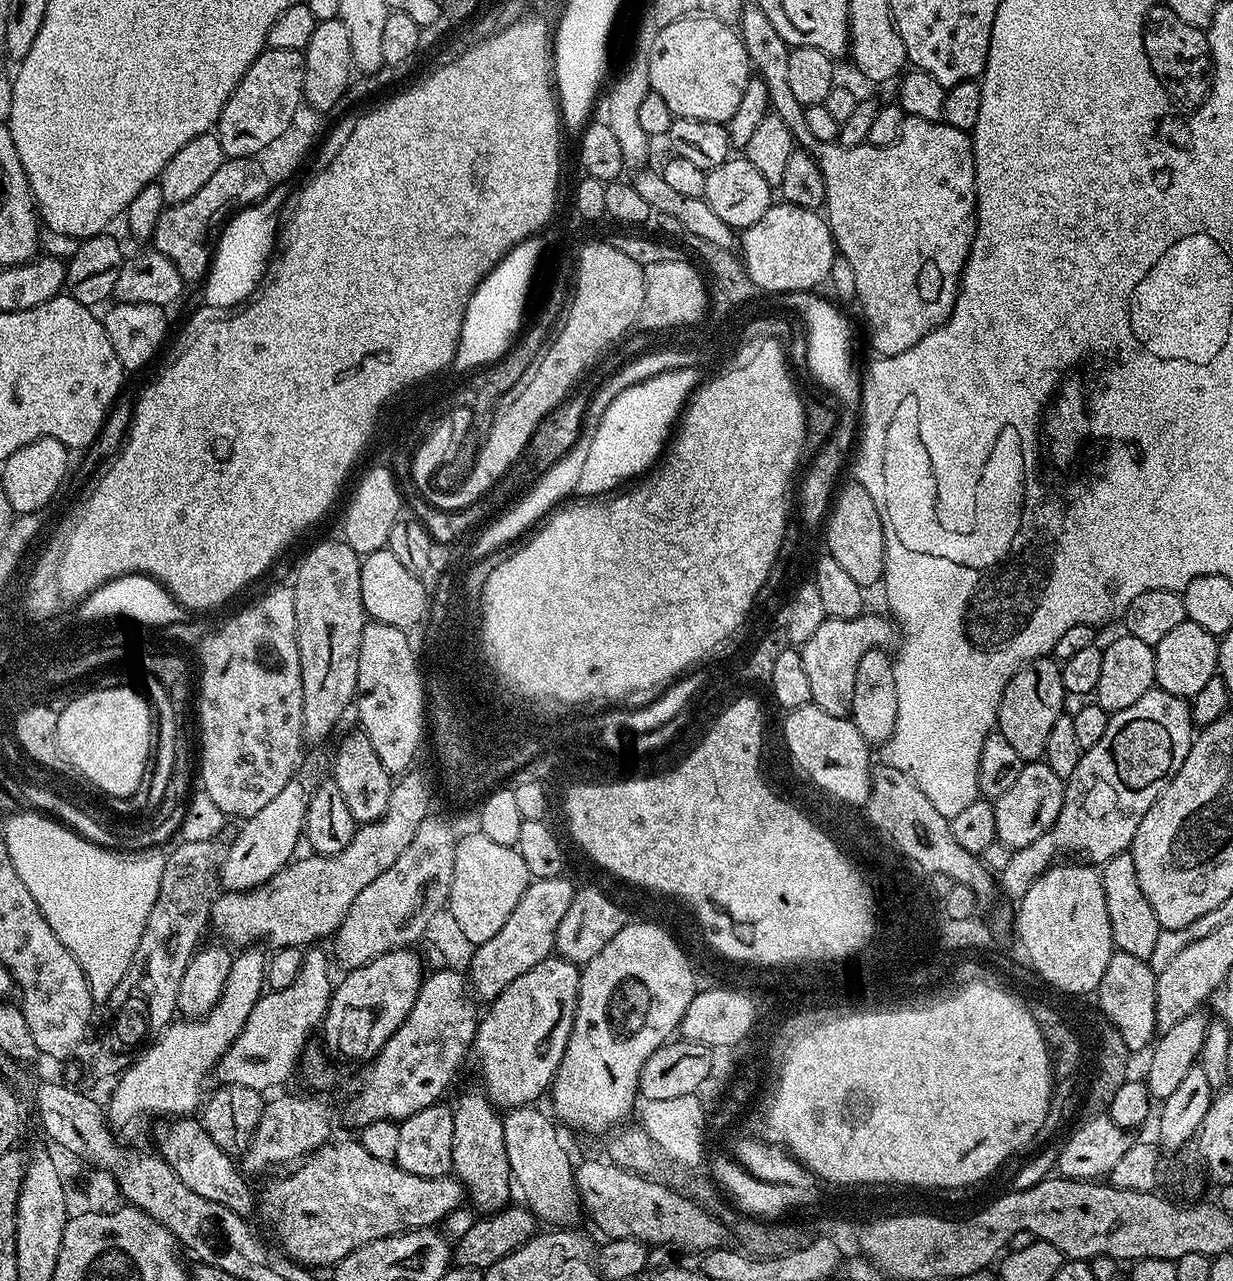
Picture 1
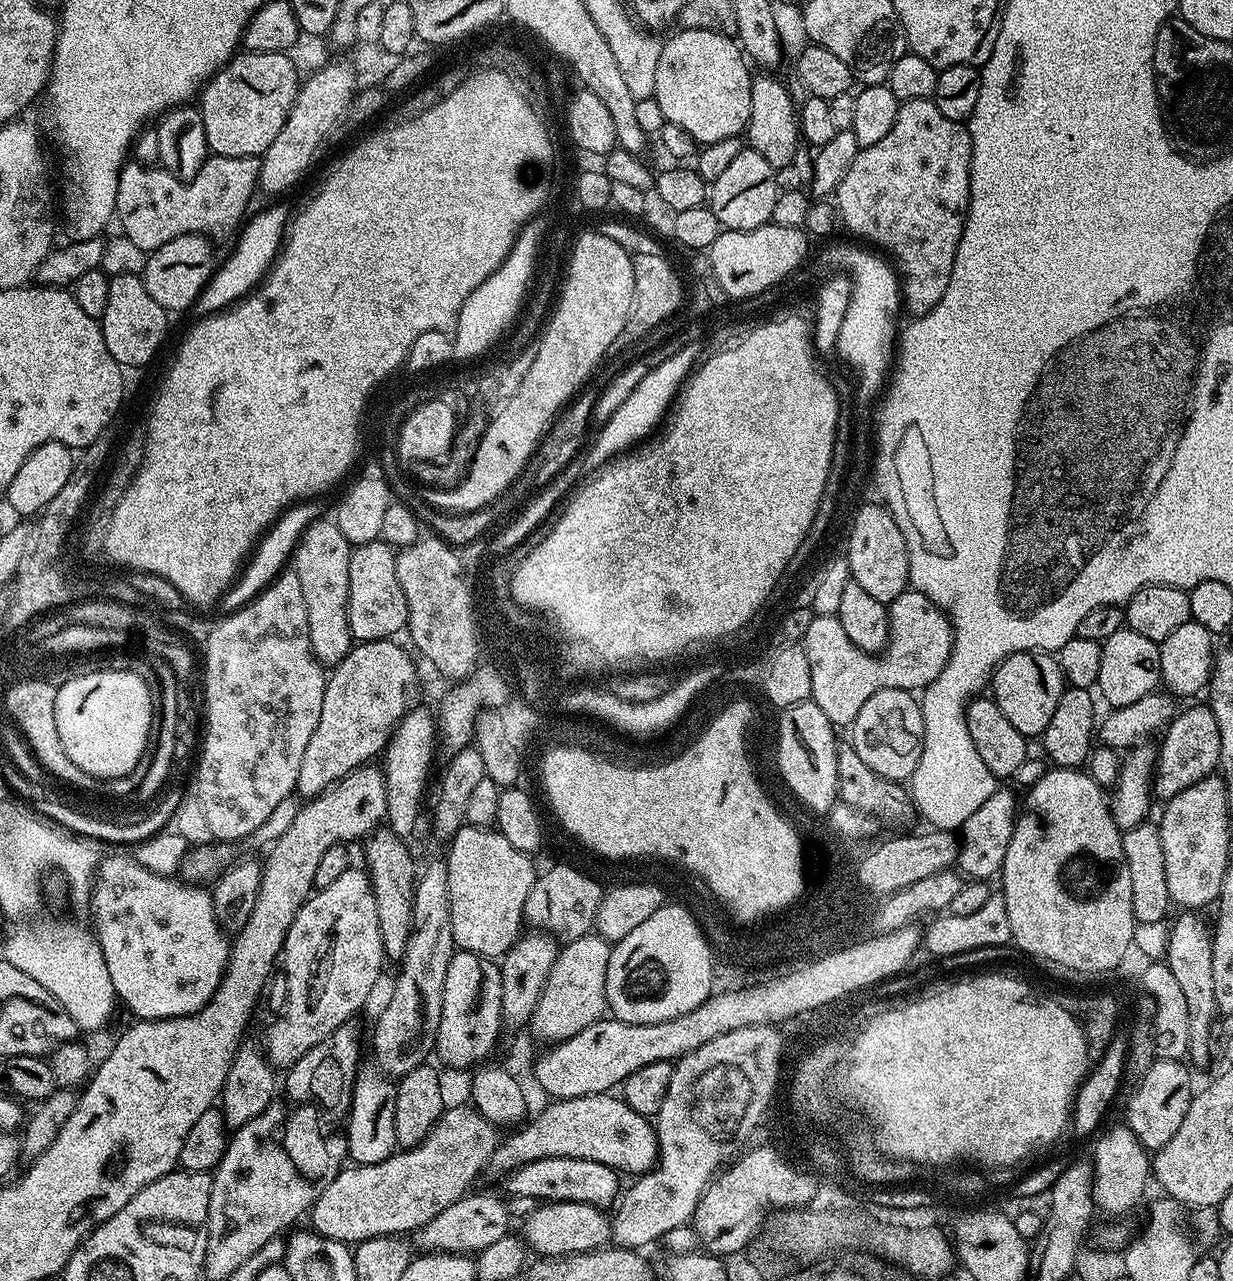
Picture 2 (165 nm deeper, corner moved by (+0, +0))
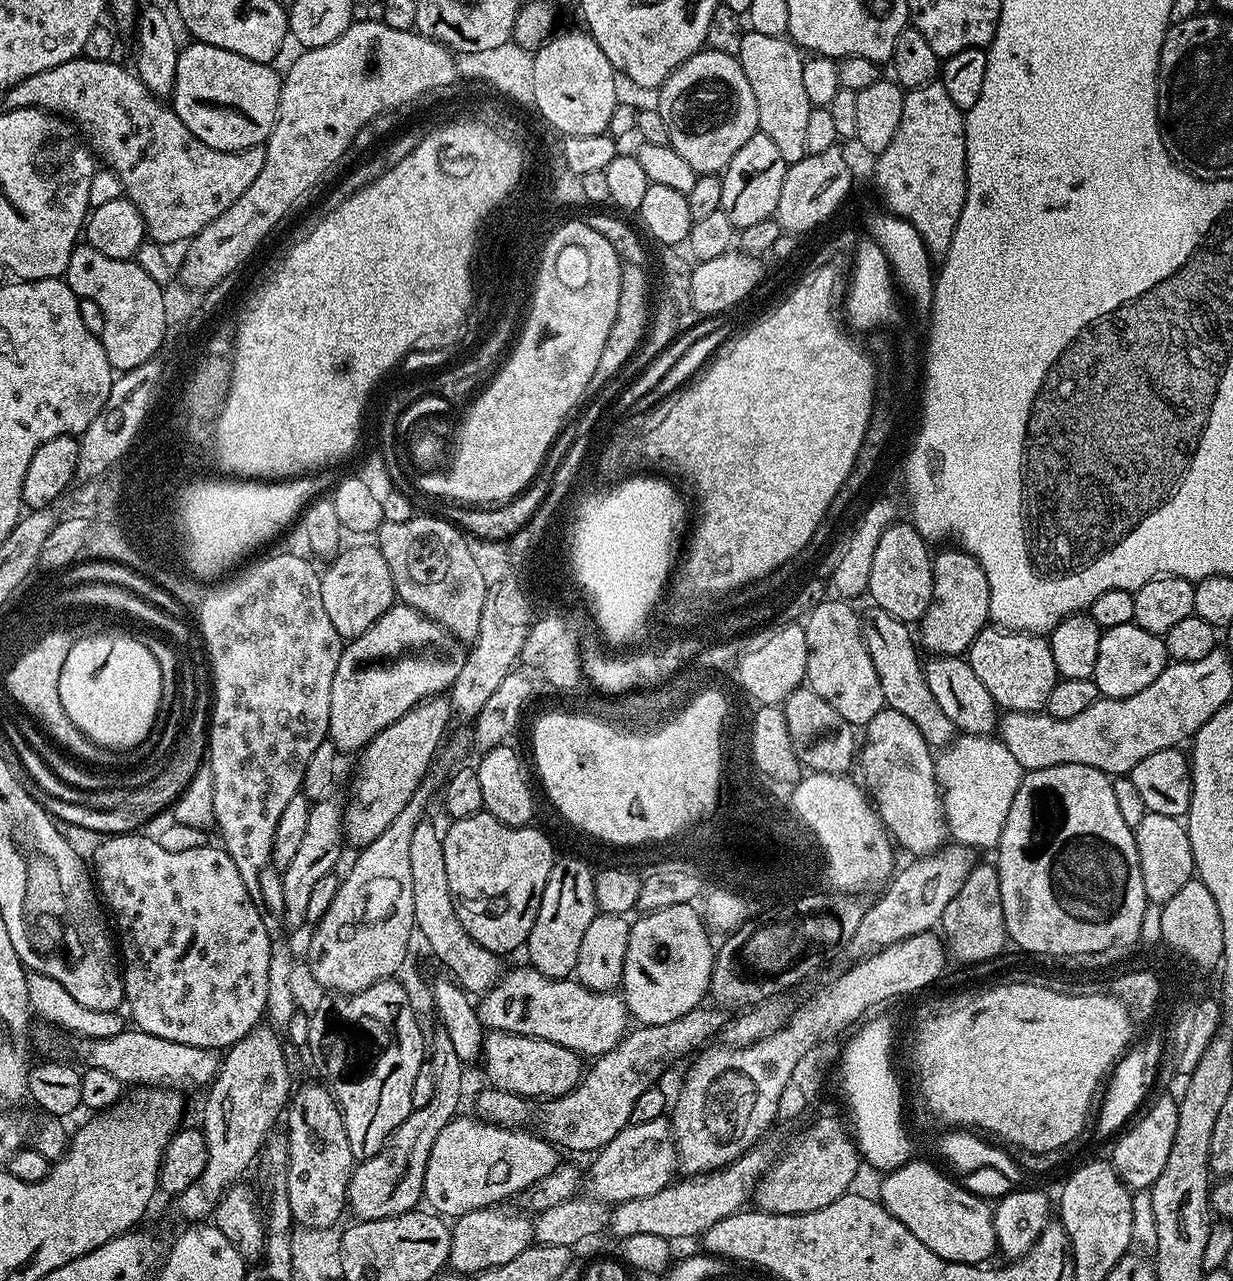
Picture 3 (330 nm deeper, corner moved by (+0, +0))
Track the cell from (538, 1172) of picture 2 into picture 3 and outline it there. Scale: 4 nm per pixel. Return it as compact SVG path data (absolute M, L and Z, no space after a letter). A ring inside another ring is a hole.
M457 1115L448 1123L446 1130L438 1134L434 1150L430 1150L422 1200L431 1211L455 1218L470 1210L508 1202L558 1166L557 1149L533 1131L502 1128L475 1115L464 1115Z

